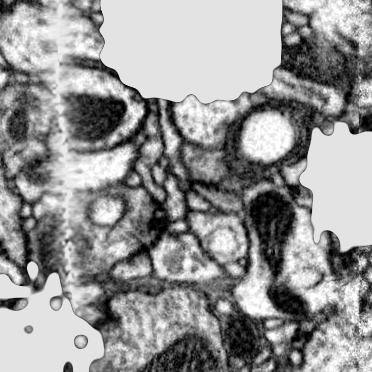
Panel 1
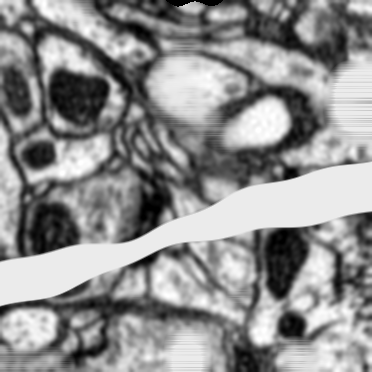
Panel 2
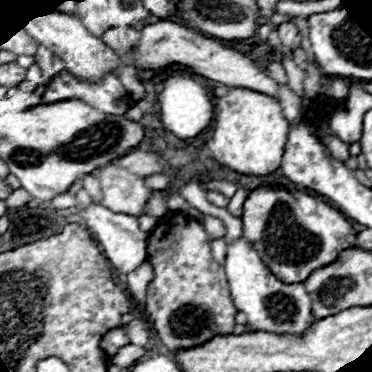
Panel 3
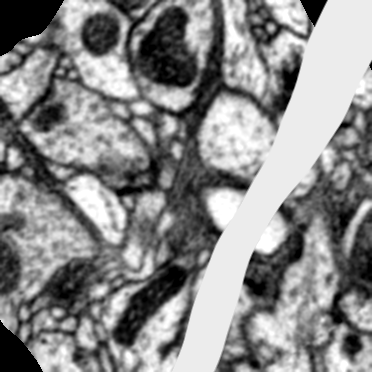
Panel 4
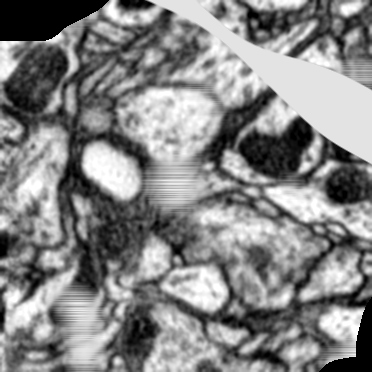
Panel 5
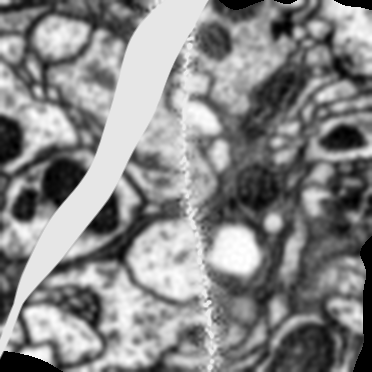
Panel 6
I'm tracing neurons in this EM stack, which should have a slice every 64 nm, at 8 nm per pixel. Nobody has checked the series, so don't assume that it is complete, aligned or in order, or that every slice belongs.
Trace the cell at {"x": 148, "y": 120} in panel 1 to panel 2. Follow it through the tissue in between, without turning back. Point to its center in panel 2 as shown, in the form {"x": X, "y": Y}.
{"x": 136, "y": 111}

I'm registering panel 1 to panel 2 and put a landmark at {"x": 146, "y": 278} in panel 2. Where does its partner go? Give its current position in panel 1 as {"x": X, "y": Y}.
{"x": 147, "y": 262}

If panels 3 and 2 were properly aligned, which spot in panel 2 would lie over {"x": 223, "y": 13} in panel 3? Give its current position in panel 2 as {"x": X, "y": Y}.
{"x": 312, "y": 25}

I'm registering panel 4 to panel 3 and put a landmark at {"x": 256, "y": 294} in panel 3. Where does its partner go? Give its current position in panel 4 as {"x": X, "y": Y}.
{"x": 103, "y": 67}

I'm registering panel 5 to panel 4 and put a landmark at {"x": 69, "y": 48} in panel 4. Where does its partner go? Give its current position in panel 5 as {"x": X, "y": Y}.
{"x": 347, "y": 217}

